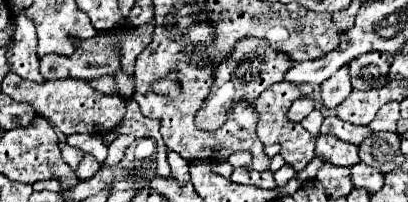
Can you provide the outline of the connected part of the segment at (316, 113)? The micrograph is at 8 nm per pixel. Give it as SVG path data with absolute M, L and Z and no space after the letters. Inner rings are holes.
M313 109L313 111L301 121L301 125L303 125L311 135L319 135L321 121L323 121L323 113L321 113L319 109Z

